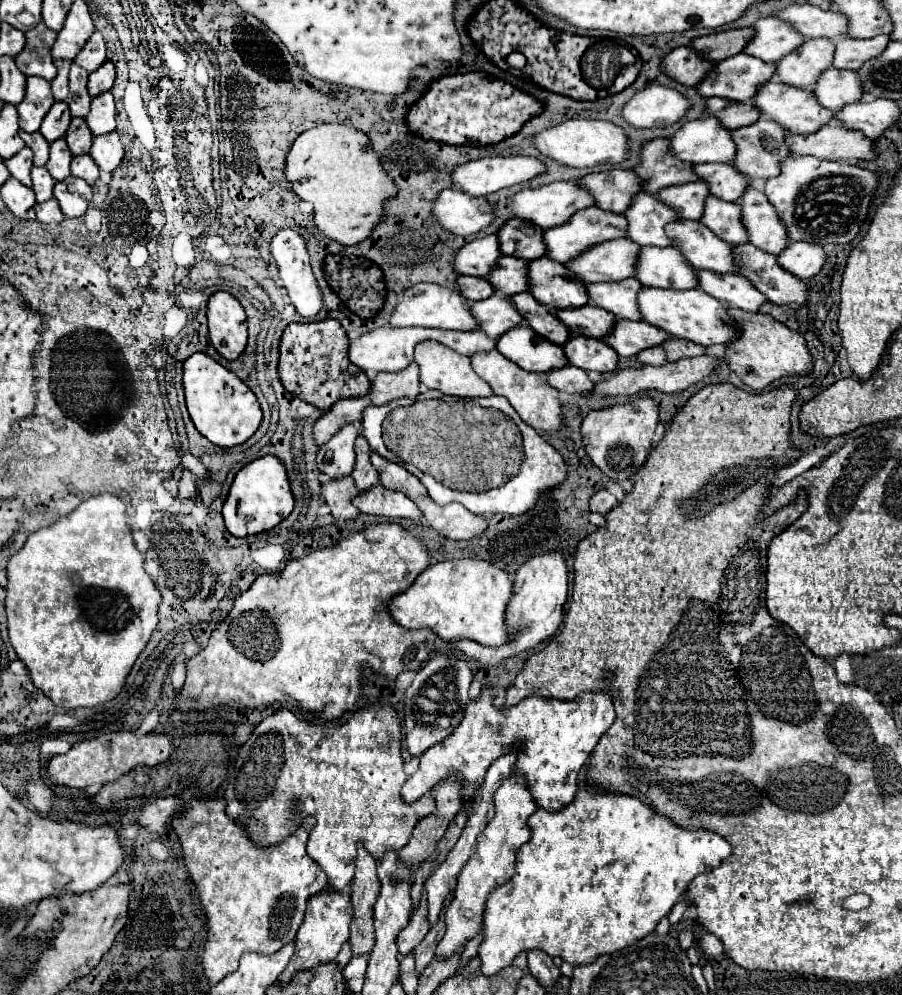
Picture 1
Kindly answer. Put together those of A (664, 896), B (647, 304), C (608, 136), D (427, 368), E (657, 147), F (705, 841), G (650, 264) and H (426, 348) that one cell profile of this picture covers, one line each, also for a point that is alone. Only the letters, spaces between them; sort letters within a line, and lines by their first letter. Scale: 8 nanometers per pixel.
A F
B
C
D H
E
G

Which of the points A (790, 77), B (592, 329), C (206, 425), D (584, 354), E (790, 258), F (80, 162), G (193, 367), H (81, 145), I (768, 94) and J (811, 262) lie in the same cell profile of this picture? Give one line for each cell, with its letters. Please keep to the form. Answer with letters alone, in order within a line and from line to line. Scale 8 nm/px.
A
B
C G
D
E J
F
H
I

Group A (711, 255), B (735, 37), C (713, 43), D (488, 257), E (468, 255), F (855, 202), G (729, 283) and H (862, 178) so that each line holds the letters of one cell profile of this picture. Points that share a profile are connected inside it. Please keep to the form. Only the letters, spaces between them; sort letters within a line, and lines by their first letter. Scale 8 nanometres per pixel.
A
B C
D E
F H
G

